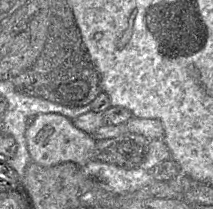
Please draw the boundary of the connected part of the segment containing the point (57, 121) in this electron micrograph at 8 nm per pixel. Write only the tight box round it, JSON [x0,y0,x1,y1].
[25,113,96,167]

